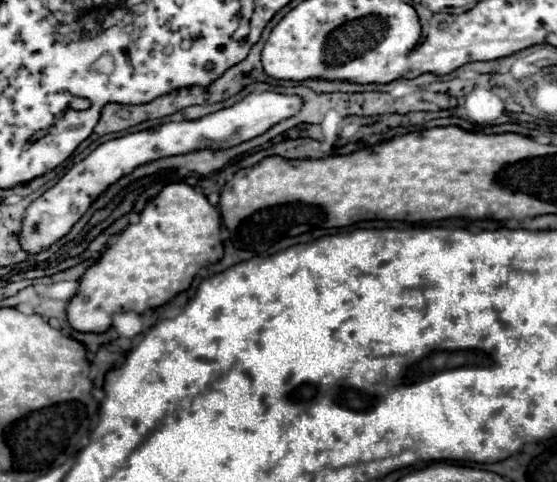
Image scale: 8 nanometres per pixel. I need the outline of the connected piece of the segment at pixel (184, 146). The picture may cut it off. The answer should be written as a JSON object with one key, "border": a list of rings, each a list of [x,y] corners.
{"border":[[[253,92],[235,106],[223,108],[201,120],[167,122],[153,130],[133,132],[99,144],[85,160],[75,164],[53,188],[49,188],[27,208],[21,224],[21,234],[17,238],[21,250],[27,254],[39,254],[47,250],[51,244],[55,244],[59,238],[67,236],[71,228],[79,222],[79,218],[91,208],[91,204],[109,190],[109,186],[113,186],[119,178],[131,174],[141,164],[149,164],[165,156],[197,152],[205,148],[221,148],[221,150],[233,148],[241,142],[247,142],[267,132],[271,126],[279,124],[281,120],[297,114],[301,104],[303,102],[299,96],[285,96],[277,92]]]}

